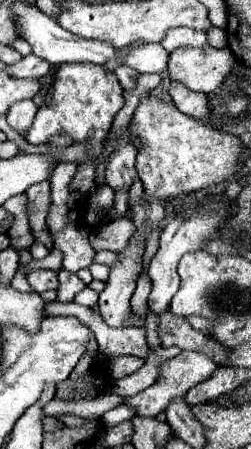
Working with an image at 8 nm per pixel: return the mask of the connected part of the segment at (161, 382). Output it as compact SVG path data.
M182 351L178 357L168 359L166 363L162 363L162 367L160 367L160 379L154 385L150 385L148 389L140 391L138 395L134 395L134 397L130 397L126 401L130 401L130 405L136 407L136 413L138 415L156 417L160 411L164 411L168 407L168 403L174 397L184 395L196 383L202 383L204 379L210 379L210 375L216 371L216 367L218 367L218 363L214 361L214 357L210 353L202 353L202 351Z

